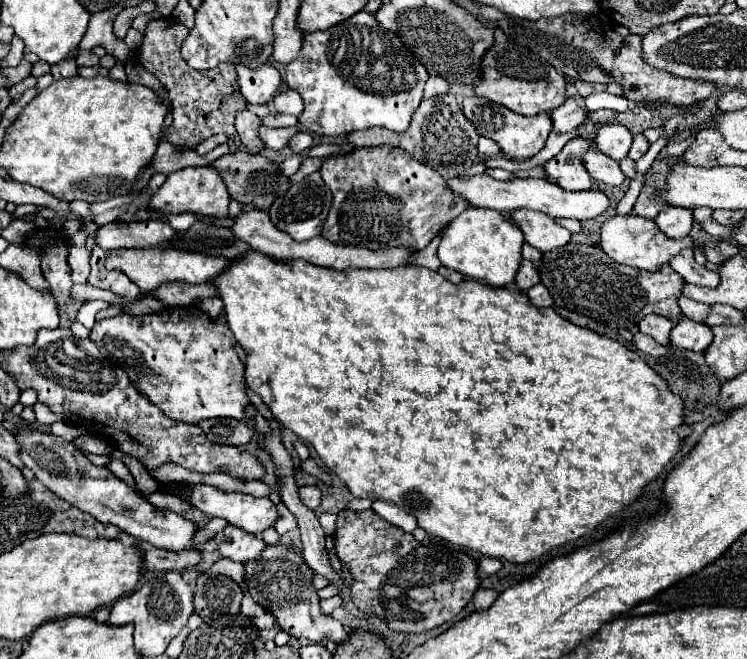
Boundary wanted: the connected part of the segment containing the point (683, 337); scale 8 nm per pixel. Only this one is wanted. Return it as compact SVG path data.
M689 318L677 322L675 328L671 330L671 344L677 348L703 352L711 344L711 340L713 340L711 328L707 324L697 324Z

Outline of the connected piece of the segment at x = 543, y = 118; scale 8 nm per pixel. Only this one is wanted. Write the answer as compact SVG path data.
M477 96L465 98L461 108L463 108L463 114L467 116L467 120L479 132L479 136L495 140L501 146L503 154L507 154L513 160L527 160L527 158L535 156L545 146L547 136L551 132L551 118L547 112L541 112L535 116L521 116L521 114L507 110L505 106L499 106L495 102L489 102L489 100L477 98Z

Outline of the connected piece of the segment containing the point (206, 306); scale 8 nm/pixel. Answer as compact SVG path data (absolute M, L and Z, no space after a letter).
M201 298L197 304L201 310L205 310L209 316L219 316L219 312L223 310L223 302L221 298Z

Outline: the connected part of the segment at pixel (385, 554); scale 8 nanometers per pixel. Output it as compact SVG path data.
M341 510L337 514L337 532L335 532L335 550L341 562L345 562L351 570L353 584L351 584L351 600L363 614L377 614L381 620L387 622L389 630L403 632L403 634L421 634L441 624L451 622L475 596L479 588L479 566L477 562L461 552L455 550L447 542L439 542L435 538L427 538L417 542L413 534L405 532L403 528L389 524L373 510L353 512Z

